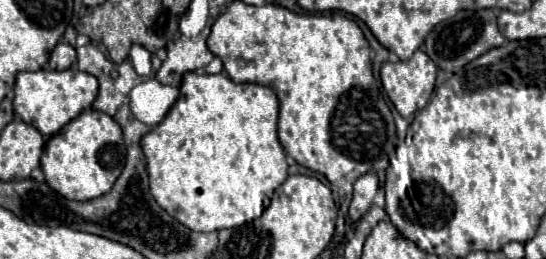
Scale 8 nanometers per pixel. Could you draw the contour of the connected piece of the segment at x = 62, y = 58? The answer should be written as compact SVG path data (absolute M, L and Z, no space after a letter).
M61 41L53 53L51 53L51 59L49 59L49 67L51 69L57 69L57 71L63 71L63 69L69 69L77 63L77 53L75 53L75 47L71 47L67 41Z

